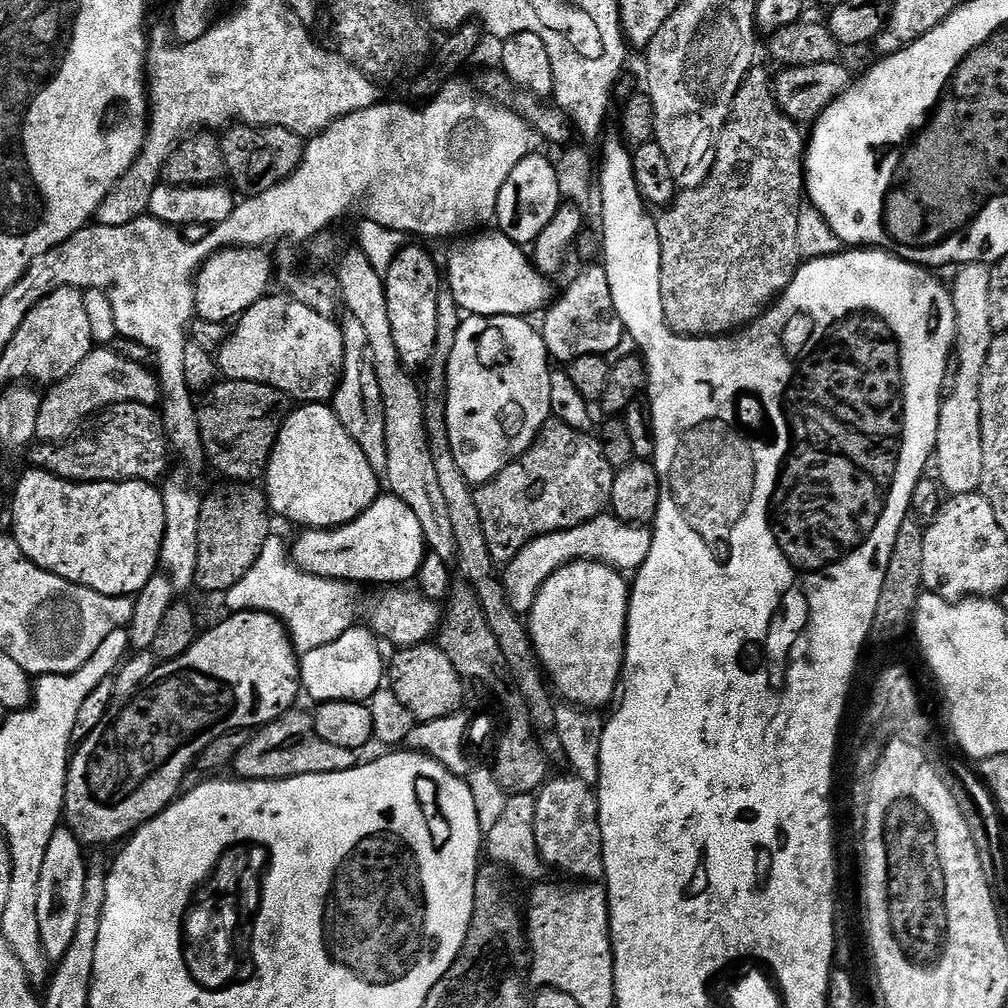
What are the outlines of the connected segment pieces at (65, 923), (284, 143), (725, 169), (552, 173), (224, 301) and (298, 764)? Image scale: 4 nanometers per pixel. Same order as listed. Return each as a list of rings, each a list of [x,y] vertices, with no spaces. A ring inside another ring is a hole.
[[[64,826],[56,829],[54,838],[50,838],[50,846],[46,846],[42,879],[38,882],[38,928],[44,952],[52,962],[59,962],[68,953],[78,931],[78,918],[82,918],[86,878],[90,871],[89,865],[84,865],[84,852],[85,845]]]
[[[232,126],[223,133],[220,140],[220,149],[224,152],[224,166],[230,180],[232,176],[231,187],[237,193],[244,192],[245,197],[262,194],[290,178],[290,174],[294,174],[294,170],[302,162],[305,147],[305,137],[285,128]]]
[[[753,67],[748,77],[742,82],[738,94],[734,98],[732,117],[722,130],[720,141],[716,144],[716,161],[708,174],[708,181],[700,188],[686,188],[677,195],[671,205],[659,213],[656,221],[660,249],[662,250],[662,306],[666,314],[666,322],[678,336],[693,338],[715,338],[735,333],[756,323],[790,286],[800,268],[802,257],[798,250],[798,218],[802,209],[802,197],[806,192],[806,173],[804,170],[804,157],[806,155],[806,136],[801,125],[795,124],[791,118],[782,111],[776,102],[774,76],[770,71]]]
[[[528,155],[522,162],[518,162],[518,166],[514,166],[514,170],[510,170],[510,178],[506,178],[502,194],[498,194],[495,227],[506,238],[521,246],[532,246],[536,243],[542,230],[550,226],[551,219],[562,207],[556,165],[551,159],[548,161],[546,157],[536,155]]]
[[[223,248],[215,252],[196,273],[196,316],[206,322],[227,325],[247,308],[269,295],[268,283],[274,280],[274,266],[267,251],[259,248]]]
[[[293,710],[285,712],[274,722],[263,725],[243,746],[235,763],[235,775],[242,780],[289,780],[302,774],[338,774],[342,770],[350,770],[358,763],[358,753],[354,750],[346,750],[346,746],[334,746],[323,738],[318,738],[318,730],[314,730],[312,717],[306,711]]]

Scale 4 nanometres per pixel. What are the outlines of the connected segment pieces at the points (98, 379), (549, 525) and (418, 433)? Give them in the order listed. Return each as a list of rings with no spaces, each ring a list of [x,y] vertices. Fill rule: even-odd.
[[[100,346],[72,371],[61,384],[53,384],[40,401],[36,423],[36,440],[45,444],[67,441],[81,427],[87,416],[95,417],[118,404],[159,405],[162,400],[159,379],[140,364],[112,352],[111,347]]]
[[[559,422],[549,423],[543,430],[541,430],[536,441],[533,442],[531,448],[516,460],[510,466],[506,466],[506,470],[502,470],[490,482],[479,485],[475,489],[476,505],[478,506],[478,514],[482,514],[482,526],[486,530],[486,546],[490,546],[490,554],[496,559],[497,565],[507,566],[512,559],[517,556],[521,550],[526,547],[532,540],[539,536],[545,536],[551,532],[562,532],[567,528],[574,528],[582,526],[590,522],[596,516],[601,515],[609,507],[612,498],[612,487],[614,486],[614,478],[616,472],[610,466],[610,462],[606,462],[606,454],[604,453],[604,445],[599,439],[596,440],[587,431],[579,428],[571,428]]]
[[[359,250],[345,251],[335,265],[334,273],[342,284],[346,312],[359,322],[368,335],[374,374],[378,374],[378,390],[382,394],[384,421],[386,422],[386,488],[397,496],[418,518],[428,552],[452,562],[457,559],[454,526],[446,507],[446,498],[438,487],[438,474],[434,471],[434,458],[428,453],[428,435],[424,429],[424,398],[418,384],[412,381],[413,373],[398,358],[394,344],[394,330],[390,326],[390,306],[386,306],[386,290],[381,274]]]

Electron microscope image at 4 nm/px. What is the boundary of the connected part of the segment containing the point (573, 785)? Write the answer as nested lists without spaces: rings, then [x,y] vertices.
[[[567,775],[549,779],[536,796],[538,850],[551,871],[573,876],[576,882],[600,882],[604,880],[600,801],[593,785]]]

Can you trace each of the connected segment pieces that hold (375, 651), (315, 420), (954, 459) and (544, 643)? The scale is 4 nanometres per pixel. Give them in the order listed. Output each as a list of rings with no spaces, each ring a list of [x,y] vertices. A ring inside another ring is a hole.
[[[353,626],[334,642],[303,653],[300,660],[300,682],[316,702],[325,700],[359,700],[367,702],[385,683],[386,656],[380,653],[377,637],[367,627]]]
[[[306,404],[297,409],[297,412],[296,409],[289,411],[276,445],[272,448],[272,457],[268,459],[268,507],[277,517],[280,515],[292,524],[301,524],[299,527],[304,530],[341,528],[343,524],[354,522],[381,495],[381,477],[372,469],[358,442],[350,438],[350,434],[328,404]]]
[[[966,264],[957,267],[955,272],[956,281],[951,281],[950,291],[956,310],[956,342],[954,345],[956,381],[953,384],[951,381],[950,391],[943,397],[940,406],[938,438],[934,453],[934,464],[940,467],[939,483],[949,497],[980,492],[980,483],[984,473],[980,383],[988,365],[988,356],[984,353],[984,340],[994,339],[992,303],[990,302],[992,268],[987,264]]]
[[[577,560],[574,564],[568,564],[565,568],[558,569],[540,587],[538,598],[531,612],[527,613],[526,625],[531,633],[536,656],[543,671],[550,677],[551,687],[556,692],[560,691],[567,703],[585,710],[600,710],[603,709],[603,704],[613,703],[618,692],[618,685],[622,680],[624,667],[629,597],[629,581],[616,569],[607,568],[604,564],[598,564],[594,560]]]

